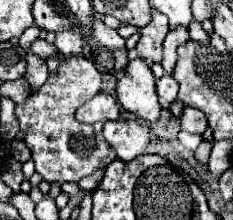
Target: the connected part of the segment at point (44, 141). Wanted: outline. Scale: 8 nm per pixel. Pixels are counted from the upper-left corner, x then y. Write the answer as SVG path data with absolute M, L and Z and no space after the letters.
M66 55L62 63L58 65L58 73L50 73L48 81L38 89L32 91L30 97L24 103L16 105L16 117L20 123L20 131L24 133L24 143L32 153L32 159L36 163L36 171L46 179L46 181L56 181L56 183L66 183L74 181L78 183L82 177L94 173L100 165L100 159L106 157L110 145L106 141L96 141L92 125L82 125L74 119L74 111L88 99L92 99L96 93L100 93L102 85L102 75L94 67L94 63L82 55Z

